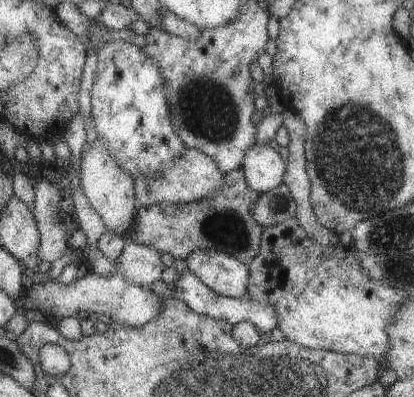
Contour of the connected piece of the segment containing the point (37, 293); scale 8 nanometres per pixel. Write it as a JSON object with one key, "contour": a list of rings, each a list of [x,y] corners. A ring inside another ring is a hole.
{"contour":[[[119,272],[106,278],[89,273],[82,277],[78,276],[76,280],[66,286],[57,281],[52,282],[52,280],[48,280],[44,284],[35,284],[34,281],[24,298],[24,308],[44,310],[56,318],[78,317],[78,312],[104,314],[112,322],[119,323],[120,326],[139,327],[156,318],[163,306],[162,301],[161,296],[151,292],[148,287],[140,287],[132,282],[126,282]]]}

